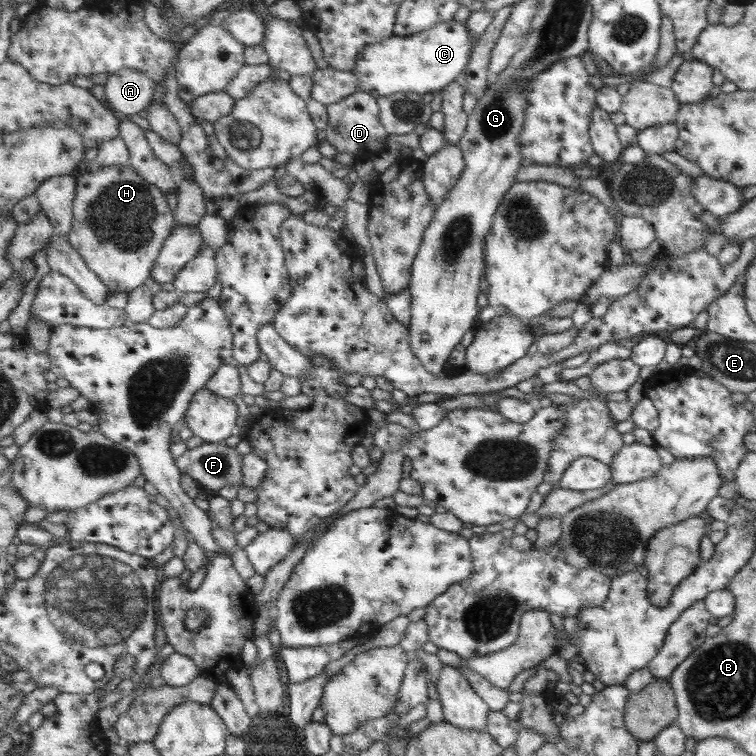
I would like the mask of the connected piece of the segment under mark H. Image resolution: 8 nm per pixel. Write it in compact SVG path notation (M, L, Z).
M131 165L93 167L76 177L74 221L68 239L112 292L131 292L152 277L156 260L177 225L165 195Z

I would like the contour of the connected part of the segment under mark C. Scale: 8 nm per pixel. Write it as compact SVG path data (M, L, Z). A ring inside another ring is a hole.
M467 20L443 21L433 28L409 37L393 35L375 45L369 45L360 56L357 57L357 66L354 73L357 75L358 90L368 92L375 98L391 96L396 92L416 92L417 94L436 94L452 82L458 81L467 71L473 48L477 44L476 38L472 36L472 30L468 29Z

